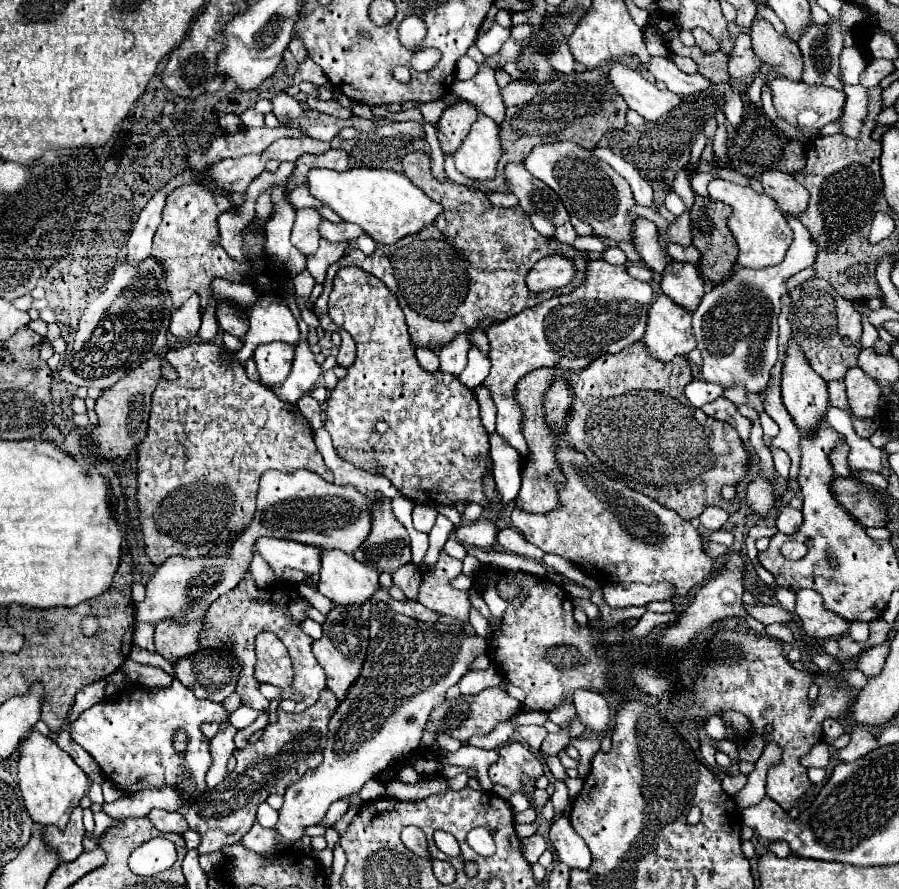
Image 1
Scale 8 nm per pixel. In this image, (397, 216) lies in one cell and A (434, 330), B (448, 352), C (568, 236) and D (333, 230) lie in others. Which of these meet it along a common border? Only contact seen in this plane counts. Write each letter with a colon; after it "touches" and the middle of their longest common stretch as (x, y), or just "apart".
A: touches (423, 227)
B: apart
C: apart
D: touches (358, 225)

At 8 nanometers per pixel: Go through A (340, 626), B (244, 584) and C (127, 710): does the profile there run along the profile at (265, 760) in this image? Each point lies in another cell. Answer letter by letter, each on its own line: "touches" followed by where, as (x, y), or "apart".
A: touches (333, 694)
B: touches (304, 709)
C: touches (195, 801)

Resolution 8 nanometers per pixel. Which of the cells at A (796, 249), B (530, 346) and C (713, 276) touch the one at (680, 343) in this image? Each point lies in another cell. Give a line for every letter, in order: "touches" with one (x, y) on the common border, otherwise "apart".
A: touches (692, 330)
B: touches (646, 319)
C: apart

